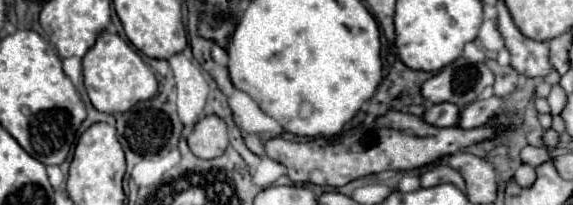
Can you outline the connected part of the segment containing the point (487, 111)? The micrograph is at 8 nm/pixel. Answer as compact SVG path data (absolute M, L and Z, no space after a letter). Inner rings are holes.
M490 96L490 98L470 102L468 106L462 106L458 126L468 130L468 128L478 128L478 126L484 126L484 124L492 122L494 116L498 114L500 104L502 102L500 102L498 96Z

